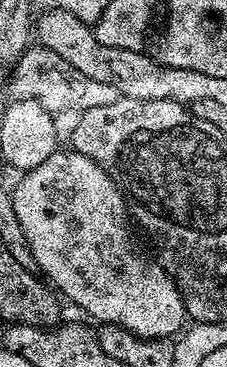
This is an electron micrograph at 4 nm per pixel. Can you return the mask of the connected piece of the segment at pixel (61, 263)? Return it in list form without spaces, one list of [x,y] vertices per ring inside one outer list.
[[[58,151],[54,153],[53,156],[49,157],[46,161],[39,163],[39,167],[28,170],[28,172],[22,176],[25,178],[21,181],[19,216],[25,236],[29,238],[29,248],[33,251],[36,264],[41,264],[42,267],[49,272],[50,278],[48,277],[48,280],[52,282],[62,294],[65,292],[75,304],[86,309],[86,311],[94,317],[94,319],[92,318],[94,322],[104,323],[106,325],[119,325],[125,329],[128,334],[132,334],[134,337],[140,339],[169,339],[174,335],[180,334],[187,321],[185,300],[181,297],[181,291],[177,288],[176,281],[161,268],[160,264],[158,264],[154,258],[152,261],[151,258],[144,257],[143,254],[136,253],[136,251],[133,250],[133,241],[129,238],[128,229],[129,221],[131,225],[131,209],[127,204],[126,194],[123,192],[120,184],[115,180],[113,174],[110,173],[108,169],[104,169],[99,163],[87,159],[82,153],[76,151],[68,152],[69,153]]]

